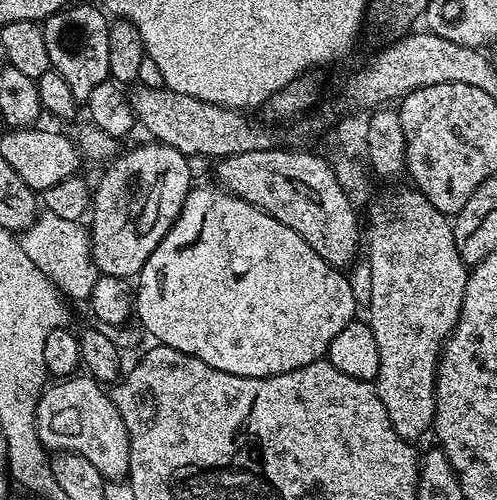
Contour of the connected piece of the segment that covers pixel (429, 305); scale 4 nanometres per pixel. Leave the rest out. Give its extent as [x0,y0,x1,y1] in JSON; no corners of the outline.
[367,188,470,440]

